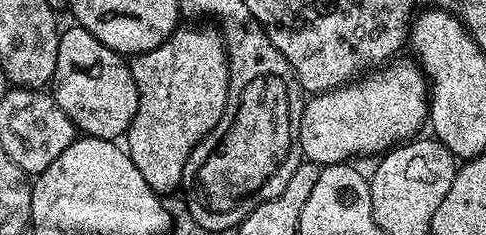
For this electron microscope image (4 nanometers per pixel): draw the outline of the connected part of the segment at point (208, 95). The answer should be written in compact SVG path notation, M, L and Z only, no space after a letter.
M178 28L159 48L151 52L132 55L129 70L139 92L139 108L135 120L131 120L127 131L129 146L127 153L130 160L139 168L143 180L158 196L169 196L180 187L183 180L183 168L191 152L219 124L225 111L229 95L229 53L225 50L225 40L216 29L184 30Z

